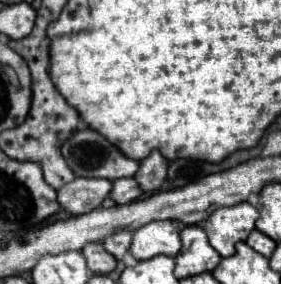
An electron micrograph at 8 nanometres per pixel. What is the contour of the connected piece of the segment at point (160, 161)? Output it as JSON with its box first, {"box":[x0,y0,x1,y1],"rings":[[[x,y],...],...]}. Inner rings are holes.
{"box":[133,150,167,194],"rings":[[[153,150],[147,158],[139,162],[139,170],[135,172],[133,178],[137,180],[137,186],[141,188],[141,192],[151,194],[161,186],[165,174],[167,174],[167,162],[157,150]]]}

